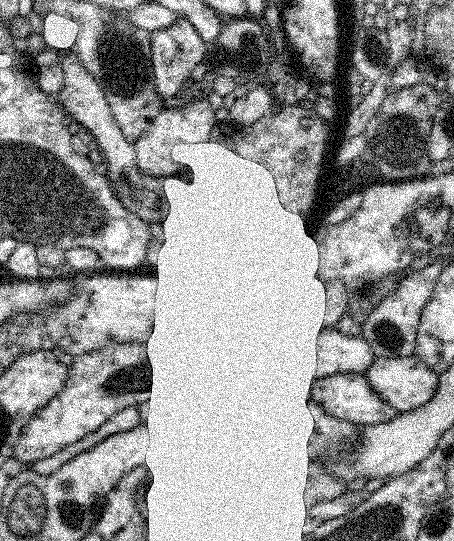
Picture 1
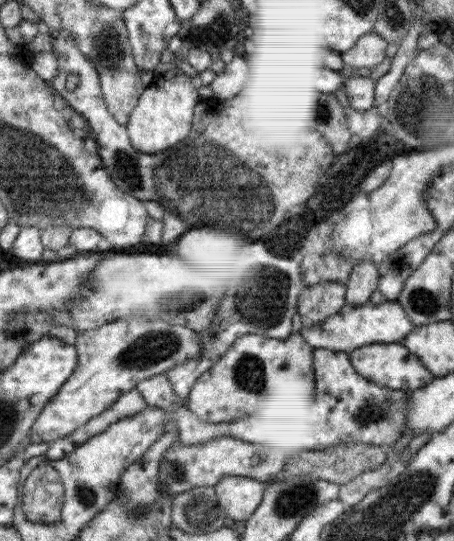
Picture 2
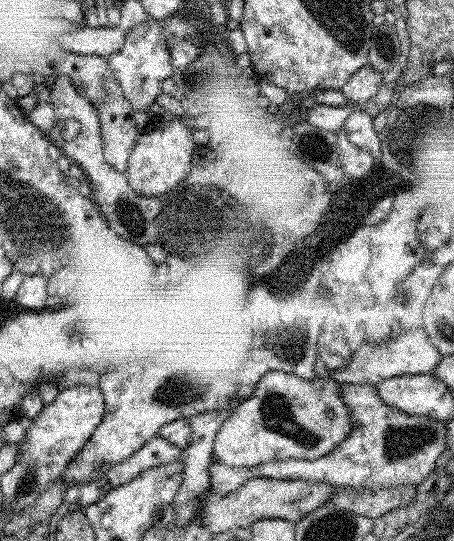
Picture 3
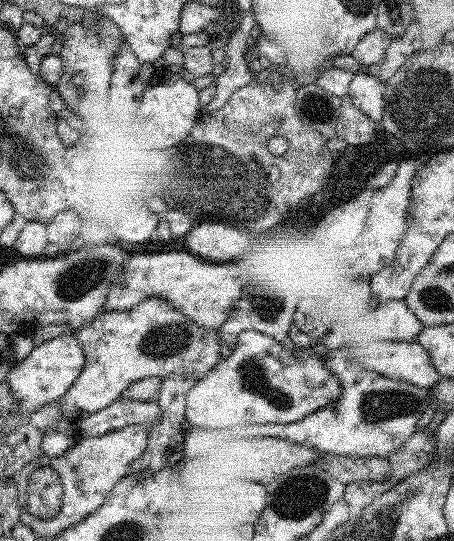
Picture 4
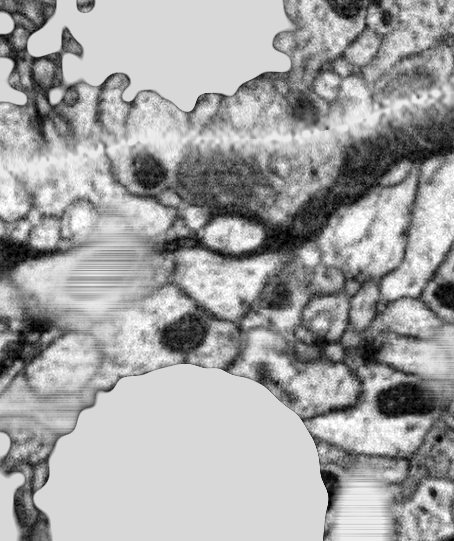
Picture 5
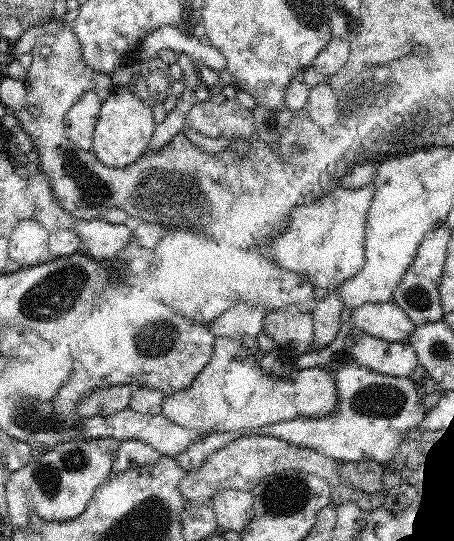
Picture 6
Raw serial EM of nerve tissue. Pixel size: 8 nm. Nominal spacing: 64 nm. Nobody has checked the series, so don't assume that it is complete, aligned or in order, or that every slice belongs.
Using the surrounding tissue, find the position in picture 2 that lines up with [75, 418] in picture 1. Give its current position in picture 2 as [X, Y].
[83, 401]

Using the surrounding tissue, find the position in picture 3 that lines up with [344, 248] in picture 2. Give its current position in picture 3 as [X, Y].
[347, 285]

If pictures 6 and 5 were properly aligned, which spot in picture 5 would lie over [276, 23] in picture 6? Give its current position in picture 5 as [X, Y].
[312, 12]

